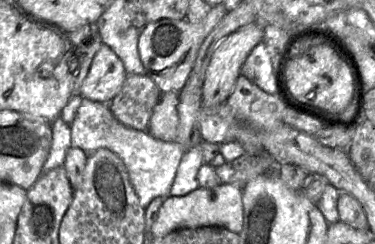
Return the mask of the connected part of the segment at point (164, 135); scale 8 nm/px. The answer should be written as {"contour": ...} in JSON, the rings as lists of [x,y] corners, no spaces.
{"contour":[[[162,92],[151,116],[147,132],[164,142],[177,142],[179,116],[178,92]]]}

